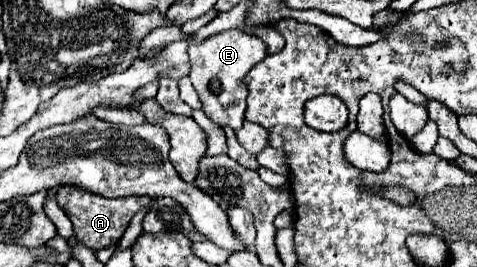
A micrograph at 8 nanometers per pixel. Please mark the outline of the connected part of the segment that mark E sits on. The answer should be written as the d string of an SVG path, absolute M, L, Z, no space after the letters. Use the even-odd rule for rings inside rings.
M227 30L221 34L215 34L213 38L207 38L201 46L191 46L189 48L189 62L191 62L191 74L189 80L193 88L199 94L199 100L203 104L203 112L211 122L217 126L229 126L233 130L239 130L243 126L243 112L245 112L245 98L247 90L243 86L245 74L259 64L267 56L267 44L251 34L249 30ZM209 80L219 80L223 90L221 94L209 92Z

